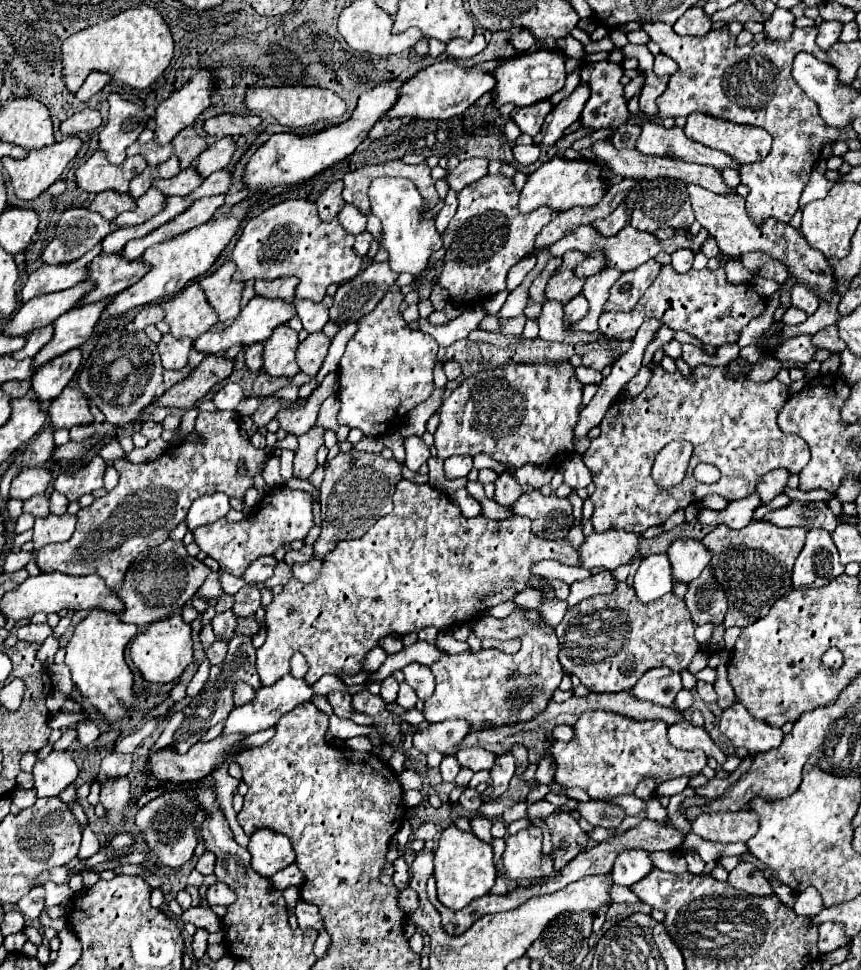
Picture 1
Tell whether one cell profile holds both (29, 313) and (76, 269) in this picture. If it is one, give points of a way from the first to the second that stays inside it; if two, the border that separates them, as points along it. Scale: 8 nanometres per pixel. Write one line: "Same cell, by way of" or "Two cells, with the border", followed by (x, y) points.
Two cells, with the border (24, 303), (34, 299), (36, 296), (69, 290), (76, 286), (76, 284), (86, 280)

